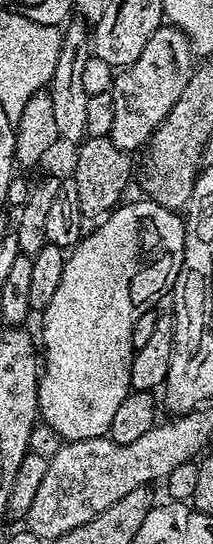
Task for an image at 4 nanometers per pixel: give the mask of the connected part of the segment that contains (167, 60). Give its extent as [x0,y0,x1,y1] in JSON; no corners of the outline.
[109,24,195,151]

